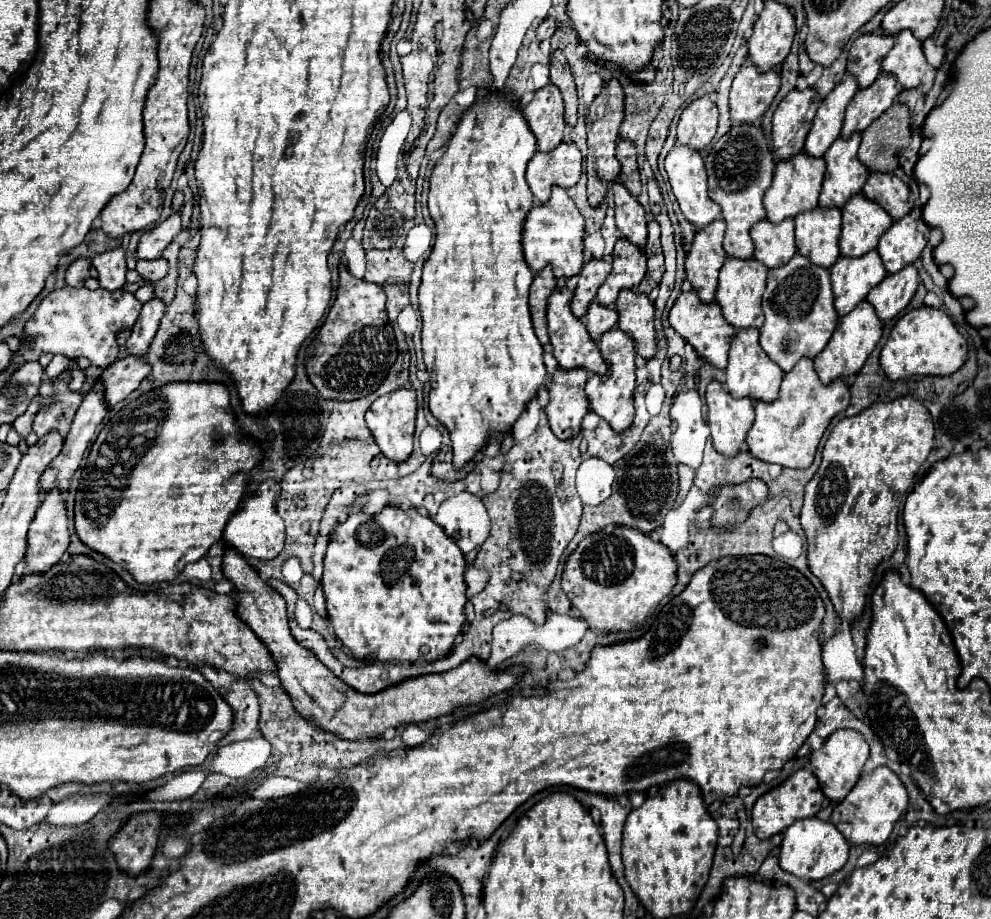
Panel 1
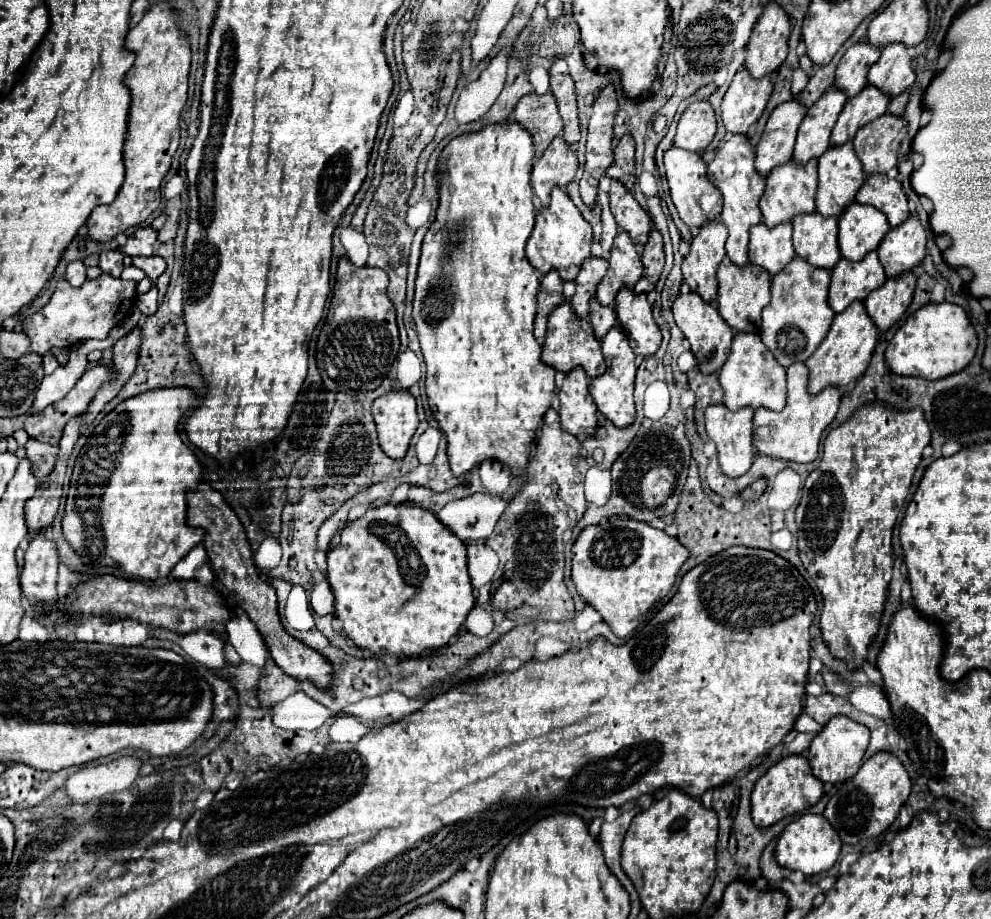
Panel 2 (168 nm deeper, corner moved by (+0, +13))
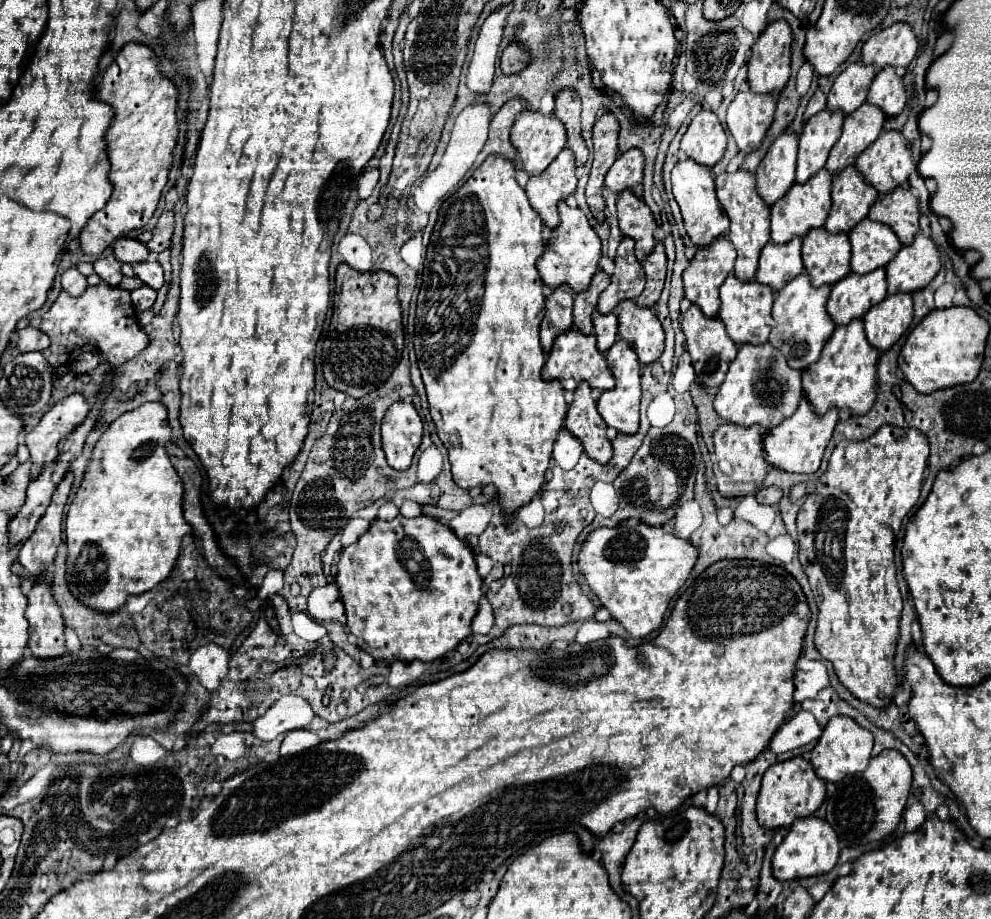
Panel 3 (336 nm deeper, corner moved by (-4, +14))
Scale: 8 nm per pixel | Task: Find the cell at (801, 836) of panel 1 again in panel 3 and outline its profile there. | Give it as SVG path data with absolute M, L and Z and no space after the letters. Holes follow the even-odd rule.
M814 816L798 818L790 826L782 844L774 852L772 872L778 880L798 880L806 876L820 876L830 872L836 866L838 854L840 854L840 846L838 846L836 832L832 830L832 826L828 826L826 820L820 820Z

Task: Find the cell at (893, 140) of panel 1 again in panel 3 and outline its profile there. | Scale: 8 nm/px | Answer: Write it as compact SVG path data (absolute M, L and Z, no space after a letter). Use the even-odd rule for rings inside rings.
M882 130L878 140L858 156L856 166L878 192L900 186L908 180L908 174L916 170L910 142L898 130Z

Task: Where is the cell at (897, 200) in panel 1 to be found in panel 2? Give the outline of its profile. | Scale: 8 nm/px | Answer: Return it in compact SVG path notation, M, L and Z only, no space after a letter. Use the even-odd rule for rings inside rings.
M880 173L870 175L866 179L864 187L856 195L856 201L880 209L888 217L890 227L898 227L898 223L910 217L908 201L902 191L902 185L896 179L890 179Z

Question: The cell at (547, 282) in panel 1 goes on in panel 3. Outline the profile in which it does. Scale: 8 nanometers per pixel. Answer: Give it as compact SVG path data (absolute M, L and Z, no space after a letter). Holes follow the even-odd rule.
M560 284L552 290L546 298L546 314L540 324L540 342L544 352L552 348L556 334L572 328L572 306L574 306L574 292L566 284Z

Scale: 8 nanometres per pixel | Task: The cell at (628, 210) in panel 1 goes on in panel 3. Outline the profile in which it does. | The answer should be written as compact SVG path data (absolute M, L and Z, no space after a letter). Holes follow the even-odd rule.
M628 190L618 194L616 206L618 206L620 230L624 236L628 236L636 242L636 258L640 262L644 262L656 244L654 216L652 216L650 208L642 202L642 198L636 198Z

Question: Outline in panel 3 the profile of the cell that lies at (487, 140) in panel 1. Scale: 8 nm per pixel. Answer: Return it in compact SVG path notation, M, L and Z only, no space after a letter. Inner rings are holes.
M490 154L482 162L482 166L478 166L472 172L472 176L466 180L466 184L462 184L446 200L446 208L440 208L440 212L438 212L438 220L432 230L432 238L430 238L430 246L428 246L428 254L426 254L426 262L424 262L424 272L422 272L424 282L422 282L422 288L418 294L418 306L416 306L414 348L416 348L422 380L426 386L426 396L428 396L432 420L436 424L440 440L444 442L444 446L448 448L448 454L450 454L454 482L466 490L470 490L474 486L494 484L498 490L498 502L500 502L506 518L510 518L520 506L528 504L534 498L534 494L540 490L540 486L546 482L544 474L550 466L552 444L556 440L556 432L564 426L564 418L566 418L566 410L568 410L562 384L558 380L554 380L554 382L544 380L540 374L544 360L546 360L546 354L544 354L544 350L540 346L540 338L538 338L538 326L544 318L544 294L542 294L542 280L536 270L536 260L540 258L542 252L544 252L542 220L540 220L538 212L530 206L524 188L516 180L516 166L512 164L512 160L508 160L500 154Z

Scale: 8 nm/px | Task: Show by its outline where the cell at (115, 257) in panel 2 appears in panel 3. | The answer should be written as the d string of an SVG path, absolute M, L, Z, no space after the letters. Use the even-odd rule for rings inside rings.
M108 254L106 258L94 262L94 272L106 280L110 286L118 286L122 280L122 270L120 270L120 262L114 258L114 254Z

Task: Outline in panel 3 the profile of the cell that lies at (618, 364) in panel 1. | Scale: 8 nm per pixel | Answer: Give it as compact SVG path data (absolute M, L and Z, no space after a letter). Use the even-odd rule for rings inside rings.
M618 338L612 348L606 350L608 368L612 370L616 378L616 386L612 390L604 390L598 398L598 412L604 418L604 422L612 428L616 428L622 434L636 434L638 432L638 408L640 408L640 362L636 358L636 352L628 342Z

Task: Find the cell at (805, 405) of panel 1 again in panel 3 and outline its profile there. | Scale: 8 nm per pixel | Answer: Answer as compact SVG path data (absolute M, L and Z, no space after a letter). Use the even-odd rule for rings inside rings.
M802 396L796 412L790 418L784 418L780 426L774 426L764 432L764 458L786 472L798 472L798 474L812 474L820 468L822 454L826 450L828 440L832 438L834 426L838 422L838 410L830 408L824 416L818 416L812 410L812 404L806 396Z

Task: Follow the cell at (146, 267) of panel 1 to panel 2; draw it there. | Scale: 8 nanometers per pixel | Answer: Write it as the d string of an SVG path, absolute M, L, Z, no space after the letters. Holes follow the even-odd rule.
M152 255L152 257L134 257L132 265L142 269L150 281L156 281L164 273L164 269L166 269L166 261L162 257L158 257L158 255Z

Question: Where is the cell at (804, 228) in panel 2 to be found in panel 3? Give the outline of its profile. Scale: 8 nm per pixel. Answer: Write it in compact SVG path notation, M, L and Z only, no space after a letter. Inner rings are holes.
M812 228L802 240L802 260L814 286L834 284L850 272L850 242L846 234L828 234L824 228Z

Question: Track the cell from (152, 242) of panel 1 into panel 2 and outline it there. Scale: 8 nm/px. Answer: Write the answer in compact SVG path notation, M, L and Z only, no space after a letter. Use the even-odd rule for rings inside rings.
M144 227L144 229L136 229L126 245L118 247L118 251L122 251L128 257L150 257L154 255L154 245L156 245L156 237L158 233L152 227Z

